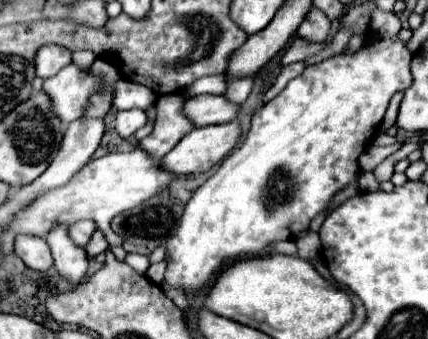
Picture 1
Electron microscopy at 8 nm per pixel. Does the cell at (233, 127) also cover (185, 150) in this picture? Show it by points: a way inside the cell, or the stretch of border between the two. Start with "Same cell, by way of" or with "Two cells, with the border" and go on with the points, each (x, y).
Same cell, by way of (193, 144)

